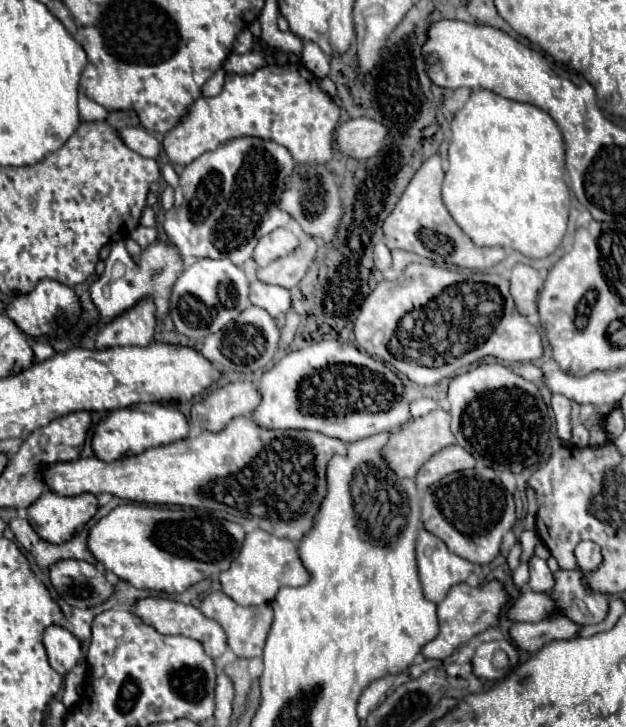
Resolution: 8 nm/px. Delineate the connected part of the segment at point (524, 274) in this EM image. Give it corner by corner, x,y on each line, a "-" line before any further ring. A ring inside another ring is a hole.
517,265
511,273
511,295
521,315
531,317
537,313
537,297
543,287
543,275
531,265

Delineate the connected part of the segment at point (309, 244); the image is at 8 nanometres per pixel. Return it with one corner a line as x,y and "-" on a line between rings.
303,239
299,251
295,251
295,255
289,255
287,259
277,259
275,263
257,269
257,279
269,285
279,285
285,289
295,287
303,275
307,273
309,265
313,263
317,253
317,241
315,239

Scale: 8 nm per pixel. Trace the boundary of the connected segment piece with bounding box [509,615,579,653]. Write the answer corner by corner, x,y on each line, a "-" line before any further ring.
559,615
541,619
537,623
513,623
509,635
519,649
535,653
539,647
543,647
543,643
549,643
553,639
573,639
577,631
579,625
571,623
571,619
565,615

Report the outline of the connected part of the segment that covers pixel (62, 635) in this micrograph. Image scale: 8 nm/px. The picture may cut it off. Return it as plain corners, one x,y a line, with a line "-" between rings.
51,625
43,631
43,645
47,649
51,667
59,675
67,675
81,657
79,639
61,625

